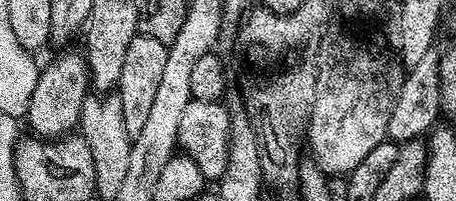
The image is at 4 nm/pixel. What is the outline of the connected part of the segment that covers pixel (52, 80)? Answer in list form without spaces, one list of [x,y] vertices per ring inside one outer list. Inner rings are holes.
[[[66,49],[55,57],[54,63],[41,68],[38,72],[36,90],[24,116],[24,123],[31,127],[39,139],[60,139],[78,127],[84,101],[91,90],[90,73],[86,66],[85,54],[78,55],[74,49]],[[63,54],[63,55],[62,55]]]

